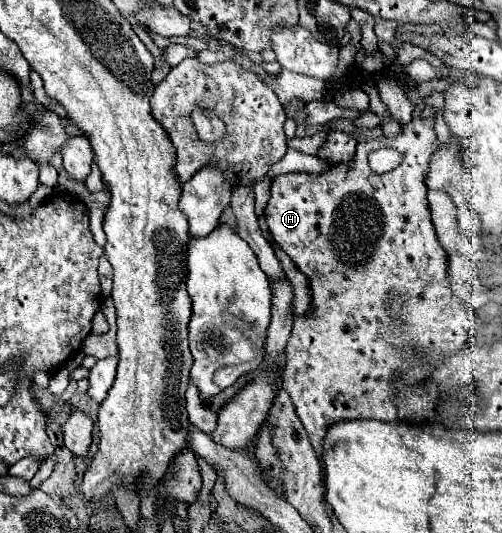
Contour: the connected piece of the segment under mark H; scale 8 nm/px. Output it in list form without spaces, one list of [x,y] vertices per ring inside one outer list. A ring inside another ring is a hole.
[[[415,114],[413,120],[401,128],[403,132],[397,138],[381,136],[379,140],[359,142],[357,154],[351,162],[335,164],[321,176],[301,172],[283,174],[277,176],[271,184],[271,198],[265,208],[269,234],[295,262],[295,266],[309,278],[313,296],[313,312],[295,316],[293,332],[285,350],[287,364],[281,380],[283,388],[287,388],[291,394],[297,416],[301,418],[319,458],[323,452],[325,428],[337,420],[397,420],[399,394],[393,380],[401,378],[401,382],[409,386],[425,380],[431,372],[429,364],[421,364],[415,358],[411,360],[411,356],[401,350],[403,346],[419,344],[427,350],[433,350],[433,358],[441,358],[447,352],[463,348],[469,338],[471,308],[461,304],[451,294],[447,254],[439,246],[427,206],[425,174],[429,168],[429,158],[437,146],[433,122],[435,116],[423,120]],[[375,148],[393,148],[403,156],[403,162],[387,174],[375,174],[367,164],[367,156]],[[387,292],[407,294],[403,304],[403,330],[395,330],[383,308],[383,298]]]

